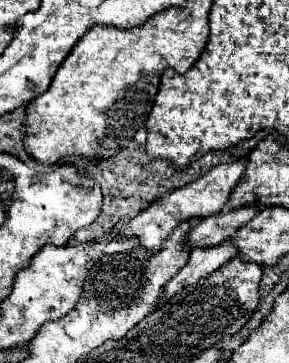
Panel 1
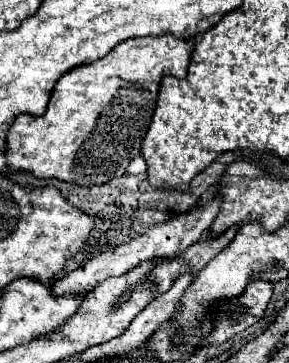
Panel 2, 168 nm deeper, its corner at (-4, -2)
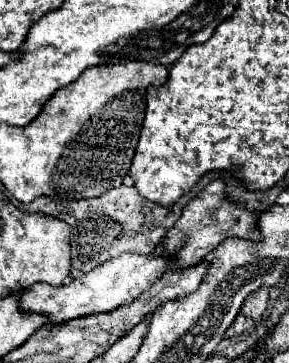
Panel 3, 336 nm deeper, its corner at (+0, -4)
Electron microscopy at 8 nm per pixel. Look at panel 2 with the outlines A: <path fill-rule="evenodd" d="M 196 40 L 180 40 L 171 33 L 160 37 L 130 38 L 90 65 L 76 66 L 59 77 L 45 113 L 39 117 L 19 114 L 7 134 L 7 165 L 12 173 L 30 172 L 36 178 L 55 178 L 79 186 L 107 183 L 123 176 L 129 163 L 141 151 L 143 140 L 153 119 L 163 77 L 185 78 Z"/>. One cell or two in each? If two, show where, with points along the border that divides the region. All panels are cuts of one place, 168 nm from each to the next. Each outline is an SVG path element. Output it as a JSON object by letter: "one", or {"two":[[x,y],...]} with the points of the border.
{"A":"one"}

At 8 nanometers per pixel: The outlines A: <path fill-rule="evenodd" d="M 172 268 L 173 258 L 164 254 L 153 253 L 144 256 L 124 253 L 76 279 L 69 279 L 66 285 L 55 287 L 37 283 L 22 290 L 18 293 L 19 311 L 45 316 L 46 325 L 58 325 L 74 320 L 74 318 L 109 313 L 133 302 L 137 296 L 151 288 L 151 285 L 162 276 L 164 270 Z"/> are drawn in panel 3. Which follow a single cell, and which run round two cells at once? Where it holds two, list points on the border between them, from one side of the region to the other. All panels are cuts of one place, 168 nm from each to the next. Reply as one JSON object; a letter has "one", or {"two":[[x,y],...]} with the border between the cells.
{"A":"one"}

